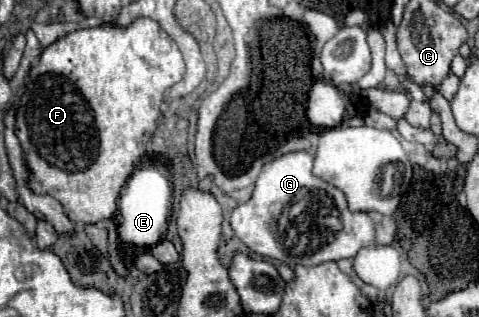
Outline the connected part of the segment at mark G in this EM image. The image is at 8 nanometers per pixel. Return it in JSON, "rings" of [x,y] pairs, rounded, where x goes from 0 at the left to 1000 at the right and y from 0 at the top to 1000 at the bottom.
{"rings":[[[643,473],[601,479],[589,486],[576,505],[564,505],[551,517],[530,612],[518,637],[501,644],[480,688],[480,707],[493,732],[493,744],[534,801],[568,820],[585,820],[601,833],[605,845],[630,833],[630,839],[664,839],[685,820],[714,820],[714,814],[739,814],[743,795],[756,776],[772,776],[781,763],[781,700],[768,681],[768,669],[731,669],[722,644],[722,618],[710,593],[697,593],[693,580],[681,580],[681,568],[664,568],[651,543],[656,524],[656,486]]]}

